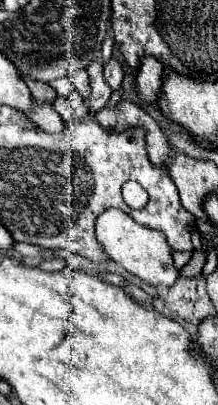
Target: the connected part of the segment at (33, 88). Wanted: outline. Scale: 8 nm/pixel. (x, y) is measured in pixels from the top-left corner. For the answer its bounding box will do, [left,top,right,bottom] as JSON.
[26,81,56,105]

